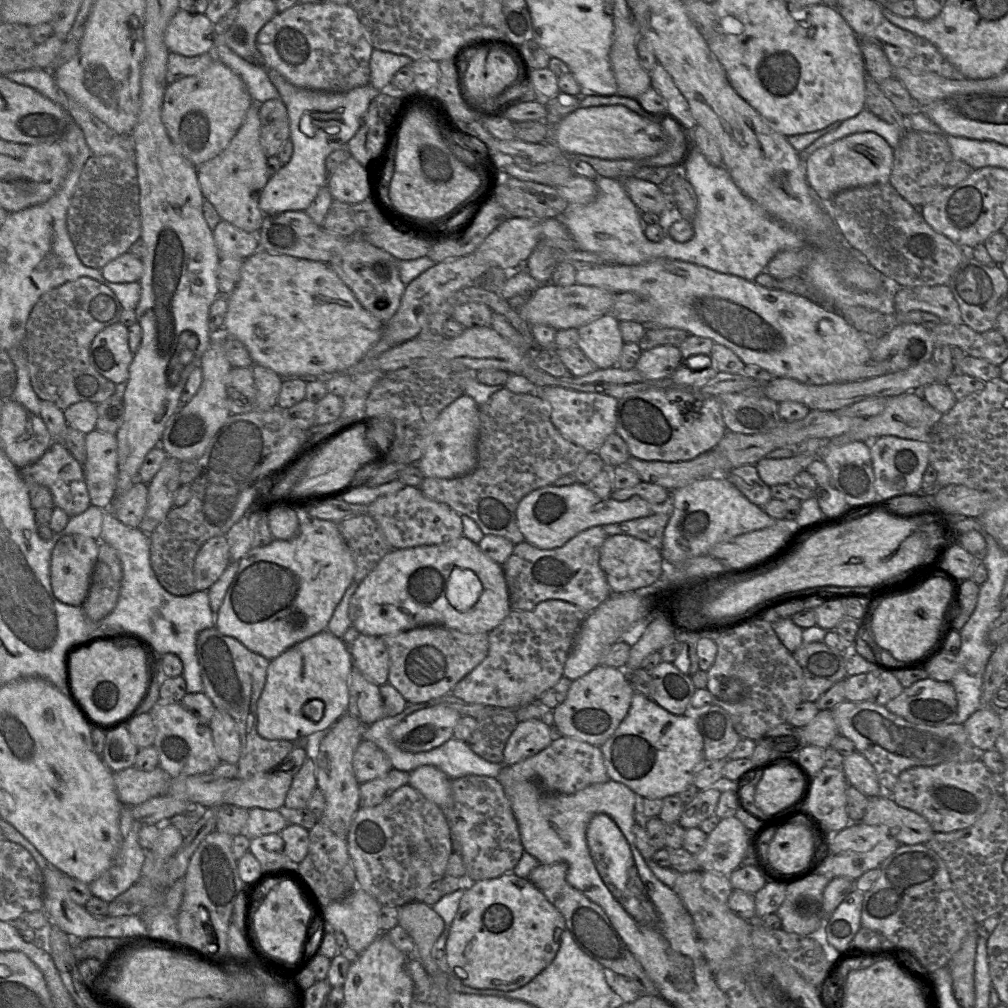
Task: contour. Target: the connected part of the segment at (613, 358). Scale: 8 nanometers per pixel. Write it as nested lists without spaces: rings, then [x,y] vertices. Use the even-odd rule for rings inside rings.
[[[606,314],[578,329],[578,347],[596,369],[617,366],[624,344],[619,321]]]

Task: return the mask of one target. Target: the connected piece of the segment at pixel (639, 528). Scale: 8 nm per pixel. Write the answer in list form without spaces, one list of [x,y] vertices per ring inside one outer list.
[[[671,502],[658,508],[650,516],[603,525],[604,530],[611,535],[629,535],[643,540],[661,550],[665,527],[671,515]]]

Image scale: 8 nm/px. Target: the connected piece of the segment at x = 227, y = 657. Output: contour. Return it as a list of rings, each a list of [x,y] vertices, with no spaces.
[[[215,627],[199,632],[196,638],[196,655],[203,692],[216,709],[225,711],[235,722],[241,742],[237,777],[248,779],[278,767],[294,749],[295,743],[288,740],[268,740],[257,732],[257,701],[265,684],[270,660],[248,650],[235,638],[223,635]]]

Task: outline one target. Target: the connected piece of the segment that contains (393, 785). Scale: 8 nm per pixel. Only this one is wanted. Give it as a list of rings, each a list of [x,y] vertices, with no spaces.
[[[392,768],[383,777],[360,784],[360,807],[374,807],[382,803],[395,790],[408,784],[409,773]]]

